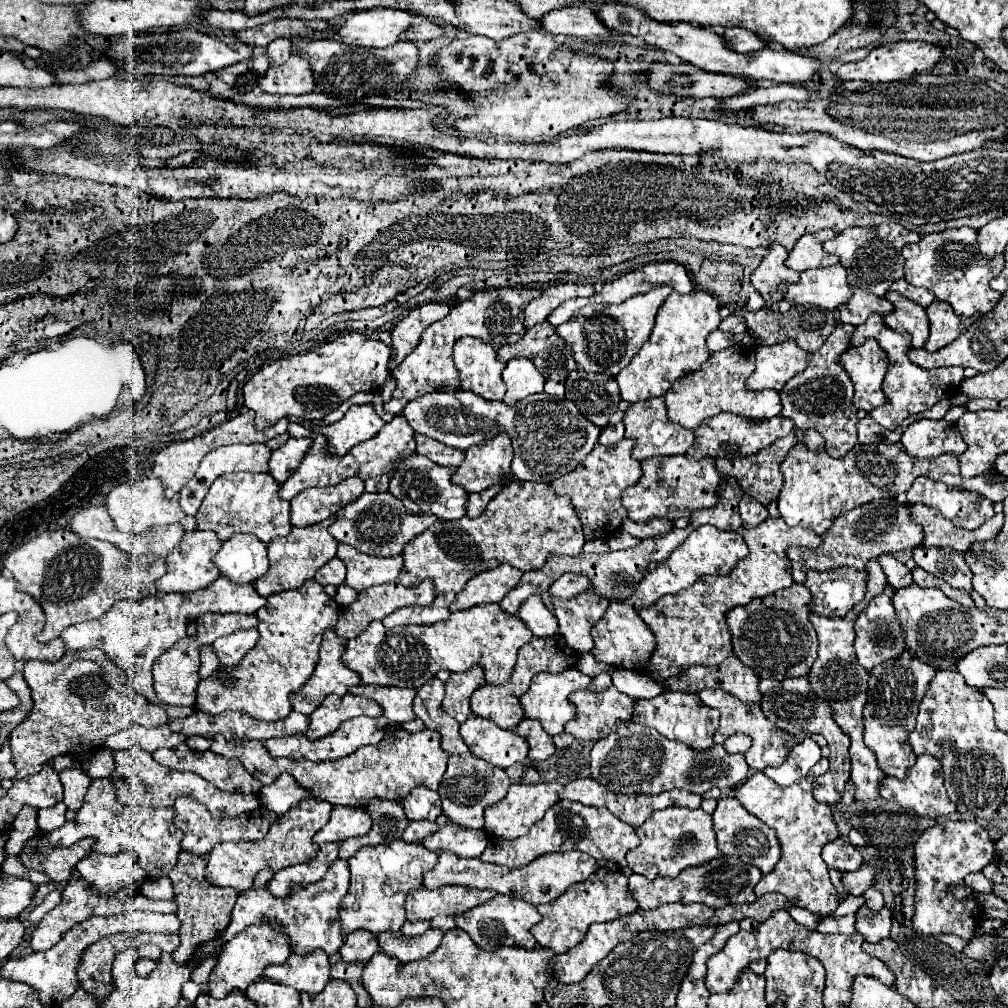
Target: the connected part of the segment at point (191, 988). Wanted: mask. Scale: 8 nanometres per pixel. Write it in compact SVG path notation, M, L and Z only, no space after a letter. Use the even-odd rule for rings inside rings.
M185 982L185 1000L195 1004L197 996L207 992L207 984L195 984L195 982Z

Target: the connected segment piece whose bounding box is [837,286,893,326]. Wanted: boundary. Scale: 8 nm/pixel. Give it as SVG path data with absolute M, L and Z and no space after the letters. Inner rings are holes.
M851 286L851 298L837 308L839 322L853 324L853 326L863 324L867 320L867 316L873 312L885 316L891 310L893 310L893 304L889 304L889 300L873 296L871 292L865 292L865 290L855 288L855 286Z

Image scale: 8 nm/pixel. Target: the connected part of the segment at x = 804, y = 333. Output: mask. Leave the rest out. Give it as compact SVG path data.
M811 304L791 306L791 310L785 314L775 312L771 308L763 308L757 312L749 310L745 314L745 322L747 322L747 332L753 336L755 344L769 344L771 346L775 342L785 342L785 340L793 338L807 352L817 352L823 346L823 342L827 340L827 336L833 332L833 328L837 326L831 310L821 310L821 308L811 306Z

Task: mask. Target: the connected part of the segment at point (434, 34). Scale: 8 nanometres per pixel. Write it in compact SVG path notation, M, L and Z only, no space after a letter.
M417 16L417 18L413 20L413 28L409 28L409 32L407 32L407 38L409 38L411 42L415 42L415 44L421 44L421 42L435 40L435 38L439 38L439 36L443 36L443 34L445 34L445 30L443 30L441 26L437 26L437 24L433 24L433 22L425 20L423 16Z

